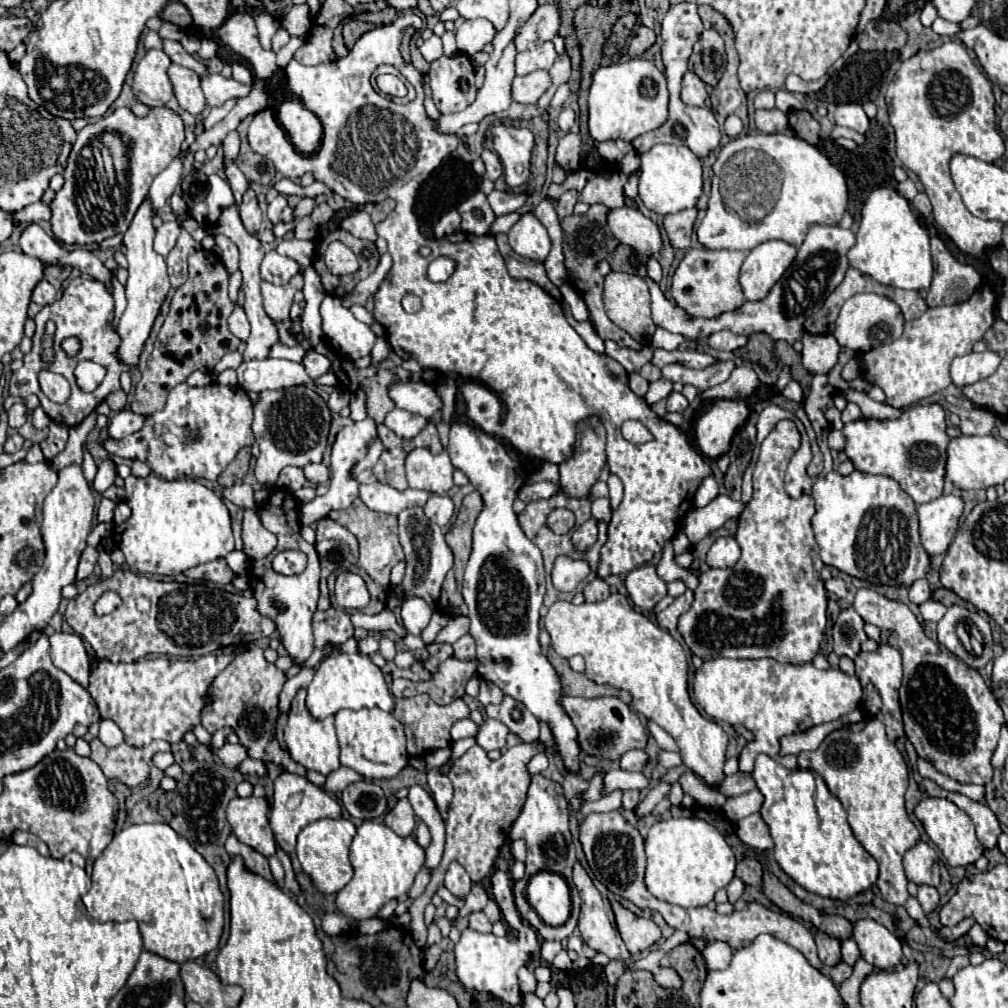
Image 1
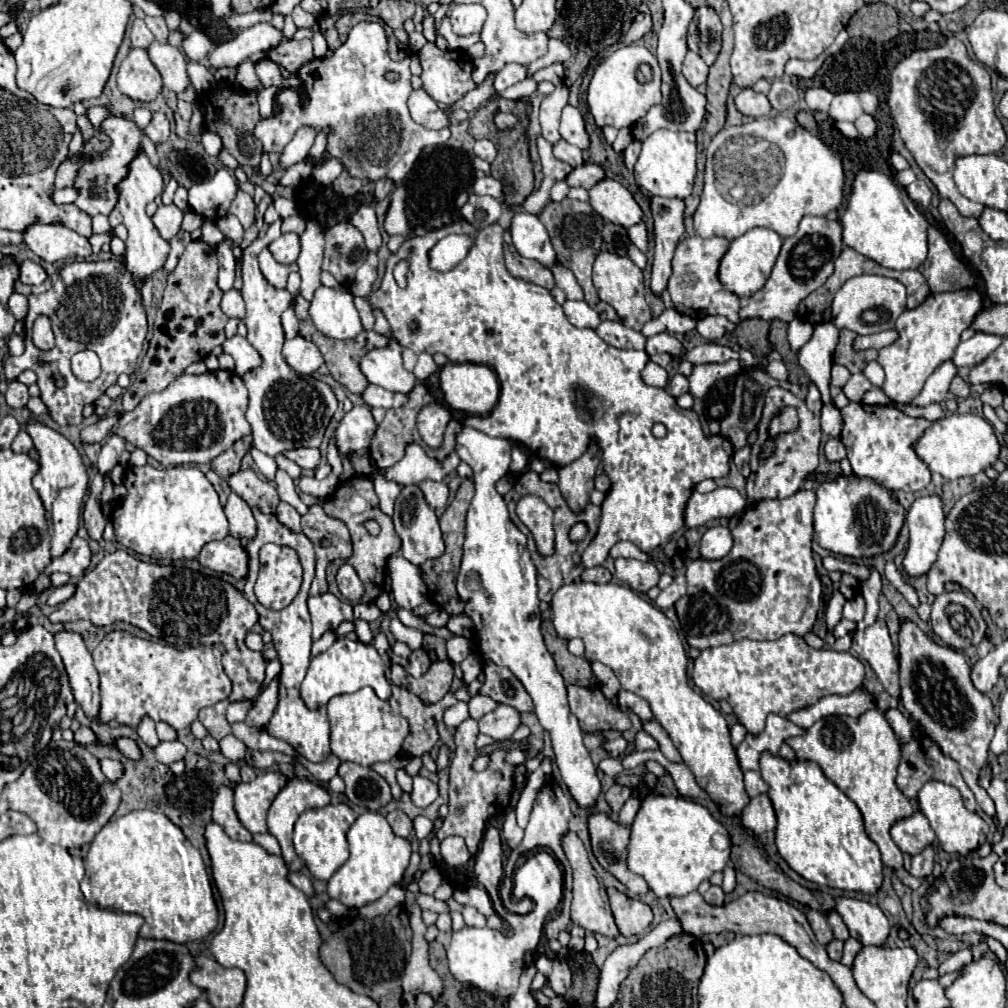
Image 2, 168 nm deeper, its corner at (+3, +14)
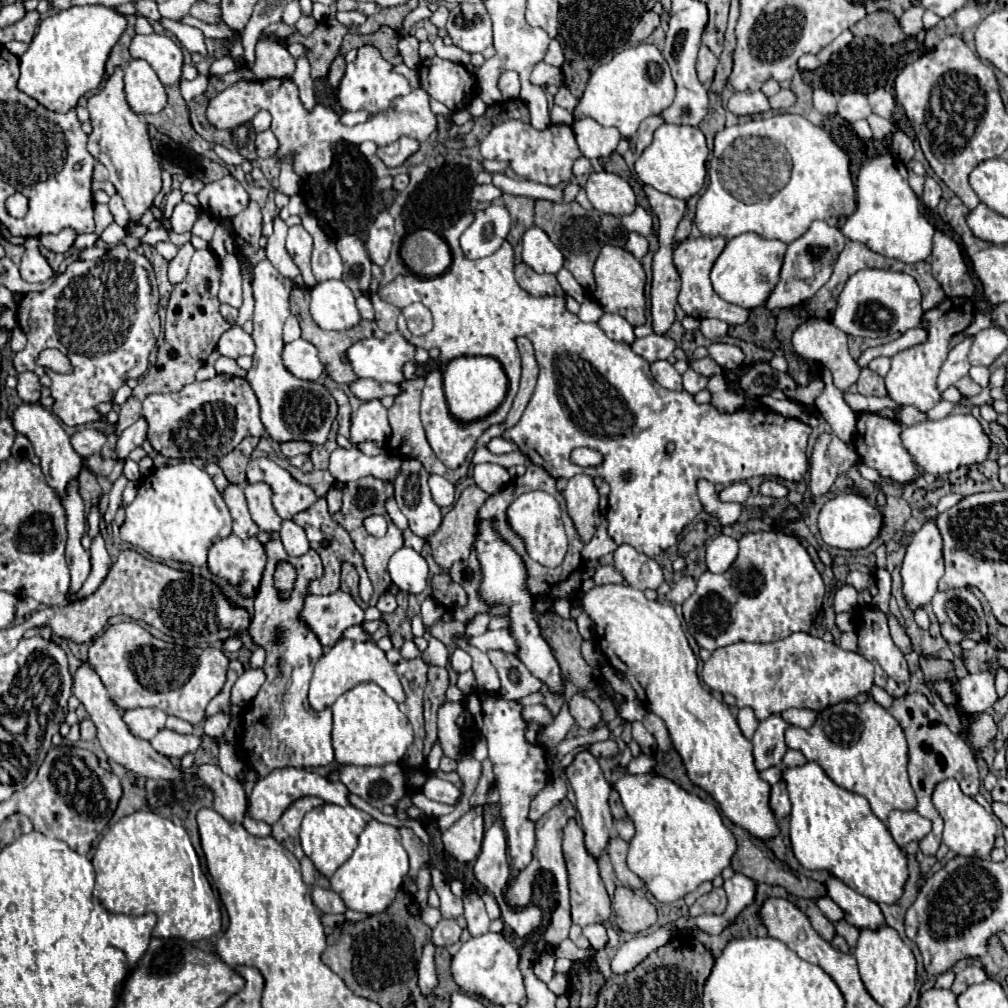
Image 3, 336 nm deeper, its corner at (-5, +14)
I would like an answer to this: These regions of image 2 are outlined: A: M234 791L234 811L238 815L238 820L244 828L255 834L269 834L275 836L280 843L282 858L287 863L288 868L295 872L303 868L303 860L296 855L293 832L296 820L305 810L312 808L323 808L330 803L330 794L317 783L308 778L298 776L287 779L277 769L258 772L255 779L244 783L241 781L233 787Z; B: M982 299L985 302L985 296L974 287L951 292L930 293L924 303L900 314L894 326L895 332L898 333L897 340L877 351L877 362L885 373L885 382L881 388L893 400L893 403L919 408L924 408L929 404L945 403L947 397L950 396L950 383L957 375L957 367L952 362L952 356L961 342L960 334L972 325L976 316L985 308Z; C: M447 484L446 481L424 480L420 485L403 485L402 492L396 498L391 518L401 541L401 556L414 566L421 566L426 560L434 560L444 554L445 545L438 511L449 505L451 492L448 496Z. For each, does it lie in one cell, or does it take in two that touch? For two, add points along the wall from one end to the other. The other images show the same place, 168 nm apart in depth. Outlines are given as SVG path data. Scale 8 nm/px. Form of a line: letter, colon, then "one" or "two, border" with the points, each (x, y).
A: two, border (287, 779), (268, 806), (266, 813), (268, 833)
B: two, border (951, 359), (945, 360), (925, 380), (921, 389), (909, 404)
C: two, border (419, 485), (418, 487), (424, 499), (437, 511)

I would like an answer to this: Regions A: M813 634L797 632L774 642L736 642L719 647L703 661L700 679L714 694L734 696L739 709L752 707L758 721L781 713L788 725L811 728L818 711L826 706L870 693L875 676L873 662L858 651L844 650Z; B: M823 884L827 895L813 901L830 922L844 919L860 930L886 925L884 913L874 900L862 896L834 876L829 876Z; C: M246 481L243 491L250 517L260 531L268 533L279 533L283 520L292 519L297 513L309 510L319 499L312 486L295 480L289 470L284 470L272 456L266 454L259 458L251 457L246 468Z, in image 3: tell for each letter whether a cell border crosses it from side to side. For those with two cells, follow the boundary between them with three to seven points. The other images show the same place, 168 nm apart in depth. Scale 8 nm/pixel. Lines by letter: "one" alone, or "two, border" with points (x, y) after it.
A: two, border (817, 711), (800, 707), (788, 707), (781, 713)
B: two, border (827, 894), (839, 907), (843, 918)
C: two, border (247, 483), (263, 481), (271, 491), (271, 503), (275, 511), (283, 519)

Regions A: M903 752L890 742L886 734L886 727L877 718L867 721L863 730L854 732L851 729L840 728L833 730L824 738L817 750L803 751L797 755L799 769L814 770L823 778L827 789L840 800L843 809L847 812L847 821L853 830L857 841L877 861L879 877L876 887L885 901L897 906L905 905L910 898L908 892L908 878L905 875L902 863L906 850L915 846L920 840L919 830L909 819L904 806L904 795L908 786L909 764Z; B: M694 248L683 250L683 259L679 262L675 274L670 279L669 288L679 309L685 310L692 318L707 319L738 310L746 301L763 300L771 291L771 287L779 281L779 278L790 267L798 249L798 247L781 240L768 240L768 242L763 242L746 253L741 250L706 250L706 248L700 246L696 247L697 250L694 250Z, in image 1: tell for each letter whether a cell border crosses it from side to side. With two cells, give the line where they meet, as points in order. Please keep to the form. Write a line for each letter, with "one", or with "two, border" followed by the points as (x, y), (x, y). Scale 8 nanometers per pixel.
A: one
B: two, border (746, 253), (739, 266), (737, 278), (745, 301)

